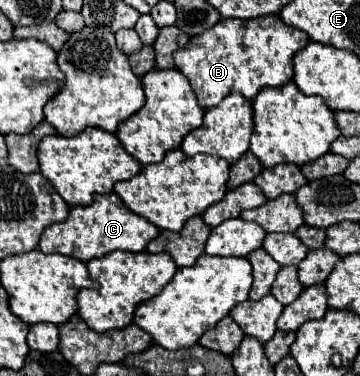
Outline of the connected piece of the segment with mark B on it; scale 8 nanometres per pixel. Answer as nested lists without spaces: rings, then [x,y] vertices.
[[[260,16],[256,20],[222,18],[216,26],[190,38],[184,48],[178,48],[174,64],[190,80],[198,104],[208,110],[230,92],[252,100],[266,86],[288,84],[294,76],[292,56],[308,42],[306,32],[286,26],[278,16]]]

